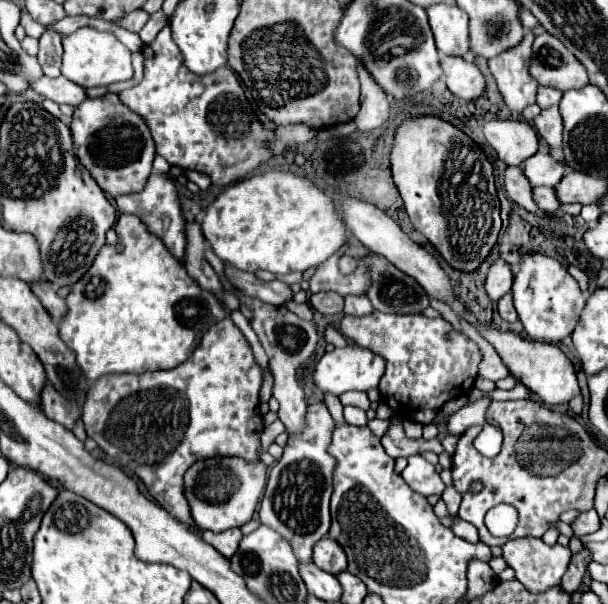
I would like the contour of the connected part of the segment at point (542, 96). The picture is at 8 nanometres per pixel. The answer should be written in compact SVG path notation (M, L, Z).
M539 87L539 93L537 93L537 105L541 109L547 109L551 105L559 105L563 93L561 91L555 91L555 89L547 89L547 87Z

